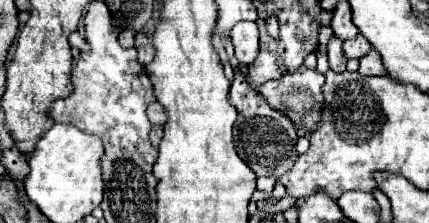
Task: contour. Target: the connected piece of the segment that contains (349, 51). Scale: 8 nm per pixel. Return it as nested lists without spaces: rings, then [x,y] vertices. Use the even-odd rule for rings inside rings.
[[[358,35],[354,39],[346,39],[342,43],[342,49],[344,49],[344,55],[348,59],[360,59],[362,55],[368,53],[368,41],[362,35]]]

